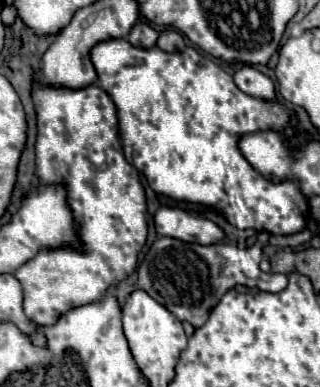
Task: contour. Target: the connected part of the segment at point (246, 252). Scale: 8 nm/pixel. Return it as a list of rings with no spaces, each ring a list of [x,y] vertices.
[[[161,236],[153,242],[137,270],[139,288],[145,290],[151,298],[155,298],[161,306],[165,306],[181,322],[187,320],[189,324],[193,324],[193,328],[201,328],[211,308],[215,308],[221,296],[237,284],[247,284],[251,288],[257,286],[263,292],[281,292],[287,286],[285,274],[261,272],[260,257],[263,257],[263,250],[256,244],[245,249],[231,244],[203,246]]]

